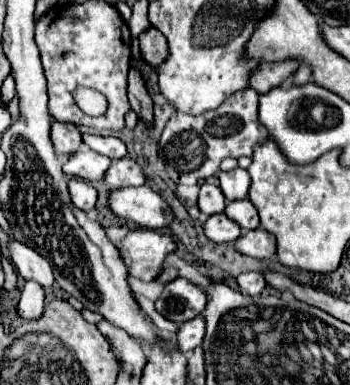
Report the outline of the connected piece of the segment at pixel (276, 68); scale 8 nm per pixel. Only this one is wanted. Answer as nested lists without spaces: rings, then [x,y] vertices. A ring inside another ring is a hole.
[[[285,61],[285,63],[261,63],[257,69],[251,71],[251,79],[249,85],[257,91],[257,93],[267,93],[271,87],[281,85],[295,69],[299,67],[297,61]]]

